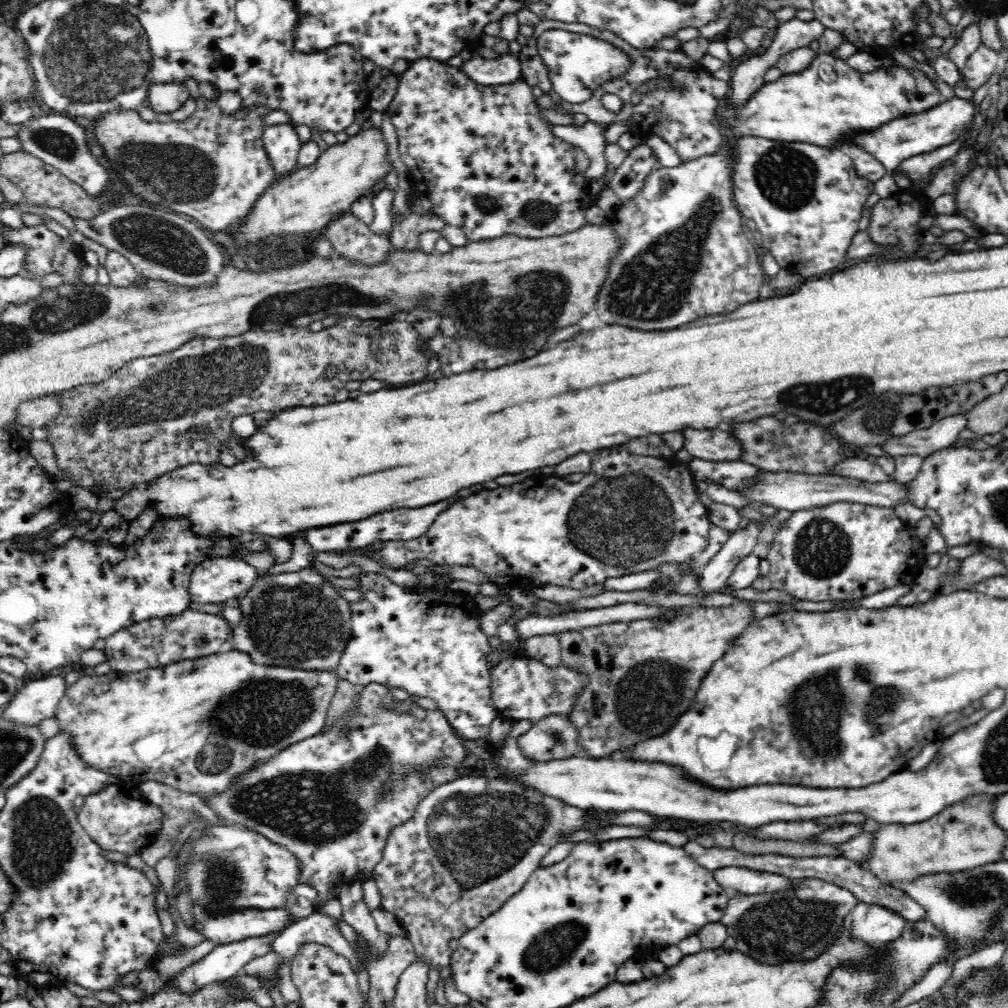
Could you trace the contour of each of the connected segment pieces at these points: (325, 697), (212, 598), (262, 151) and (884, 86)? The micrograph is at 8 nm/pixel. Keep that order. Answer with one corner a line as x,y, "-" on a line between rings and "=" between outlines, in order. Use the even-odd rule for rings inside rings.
234,649
225,652
224,650
208,656
196,659
181,660
170,663
160,668
146,668
138,672
113,672
108,674
92,674
80,676
78,680
65,688
56,710
53,720
59,722
59,735
72,736
73,750
76,754
92,768
98,768
106,774
116,774
116,777
132,777
132,780
155,781
168,785
185,794
194,794
204,799
208,796
220,796
226,790
230,790
234,784
238,784
248,771
253,771
256,767
264,765
264,760
270,760
276,752
286,750
290,744
298,744
306,738
317,735
323,730
326,721
326,712
330,708
330,700
336,692
336,682
338,675
330,671
306,671
296,670
286,667
258,666
250,662
250,656
244,652
=
208,556
192,571
189,585
191,602
222,604
241,597
260,571
231,556
=
198,94
197,107
194,113
190,117
187,117
186,120
177,120
173,119
169,123
158,123
156,120
146,122
142,120
142,117
131,108
114,108
113,110
108,110
107,112
102,112
100,116
96,116
93,119
92,123
92,134
94,134
96,142
104,150
104,158
108,162
109,172
114,172
118,176
121,185
124,184
125,189
128,190
128,193
132,196
137,196
141,201
145,201
148,204
157,206
164,210
180,213
181,215
188,215
194,218
204,230
224,230
232,224
240,223
240,220
250,212
250,208
253,207
253,204
262,192
266,190
276,180
277,173
274,172
272,168
270,157
267,155
266,149
263,145
263,132
266,128
264,124
265,116
272,111
271,108
265,106
265,104
254,104
254,106
243,106
241,105
236,112
230,112
226,114
218,106
217,99
207,99
=
819,52
812,60
812,64
799,73
783,74
775,81
764,82
758,90
750,94
750,98
742,106
733,104
731,97
728,96
724,98
722,106
718,106
718,110
714,111
716,119
719,119
720,133
724,138
755,136
775,141
808,142
832,148
838,140
852,136
854,132
878,128
894,118
924,112
945,100
932,79
915,67
908,69
897,63
887,67
878,66
873,71
860,72
846,65
844,59
831,53

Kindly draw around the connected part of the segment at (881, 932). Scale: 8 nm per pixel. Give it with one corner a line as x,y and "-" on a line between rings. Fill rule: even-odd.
858,900
852,908
851,934
866,942
888,942
900,938
907,920
895,910
881,904

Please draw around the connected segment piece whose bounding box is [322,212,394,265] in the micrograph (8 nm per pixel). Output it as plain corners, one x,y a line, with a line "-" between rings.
349,212
329,222
322,234
332,242
338,255
360,261
362,265
381,265
394,248
390,239
376,235
366,223

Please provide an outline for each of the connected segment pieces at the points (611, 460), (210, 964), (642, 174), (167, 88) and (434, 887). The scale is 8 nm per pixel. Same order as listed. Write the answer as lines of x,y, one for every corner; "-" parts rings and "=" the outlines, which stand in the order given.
624,446
598,450
598,452
592,452
590,456
594,460
592,470
590,470
590,474
585,474
579,482
568,483
566,479
560,476
547,476
535,486
525,486
522,483
515,483
509,487
498,486
492,489
484,489
480,491
480,494
474,494
466,500
458,500
458,502
450,504
450,508
446,507
442,514
438,514
438,518
430,525
428,532
420,538
409,541
385,542
379,550
379,562
383,567
393,566
393,568
398,569
400,566
412,563
419,558
427,558
430,562
440,566
474,567
474,569
486,574
489,582
499,588
530,588
532,590
542,585
556,585
582,590
587,586
592,586
592,584
603,583
607,578
626,576
626,574
634,574
642,572
642,570
658,568
662,562
677,562
679,564
706,550
708,540
710,540
712,522
708,517
708,509
700,500
699,494
696,493
695,478
692,477
692,473
686,467
685,461
681,461
674,455
667,458
634,456
=
274,930
274,932
268,932
264,936
260,937
248,937
244,940
231,942
228,944
216,945
211,952
204,956
199,961
192,963
183,971
179,972
174,978
175,986
185,990
186,993
192,993
192,990
196,988
204,988
206,984
210,982
216,982
216,980
232,978
236,974
240,973
243,966
249,963
251,960
268,954
271,950
272,941
284,930
=
640,141
627,152
624,162
616,169
613,179
609,182
612,189
623,201
630,200
642,188
646,176
654,170
653,145
=
152,82
146,90
146,105
155,113
176,115
179,108
191,98
190,91
183,82
=
481,775
478,778
476,776
458,776
455,780
434,788
426,798
418,803
414,814
406,822
394,826
390,830
390,834
386,836
383,858
368,877
372,878
380,891
381,908
392,912
408,931
407,934
415,948
417,960
420,963
424,963
428,969
436,968
440,970
440,968
450,964
452,951
448,947
448,942
452,938
459,939
469,930
476,928
484,919
493,915
513,894
522,890
524,883
529,879
529,876
532,876
532,873
539,867
542,858
553,846
569,841
569,837
578,830
589,829
595,831
596,829
601,829
598,826
586,828
586,824
594,822
592,818
598,818
598,816
600,816
600,812
596,812
596,810
588,810
588,812
580,810
577,806
570,806
563,800
544,795
544,793
532,789
532,787
524,787
522,783
514,783
514,781
508,781
506,778
488,778

